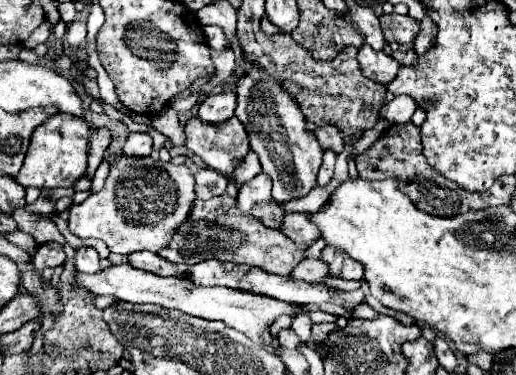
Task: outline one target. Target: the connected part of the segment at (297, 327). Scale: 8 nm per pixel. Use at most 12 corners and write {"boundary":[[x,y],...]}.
{"boundary":[[308,315],[295,316],[292,330],[300,340],[308,340],[312,322]]}

